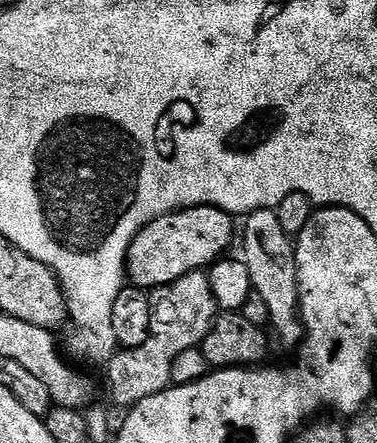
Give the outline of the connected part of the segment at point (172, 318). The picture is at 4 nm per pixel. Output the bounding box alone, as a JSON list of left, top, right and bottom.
[105,270,220,408]

